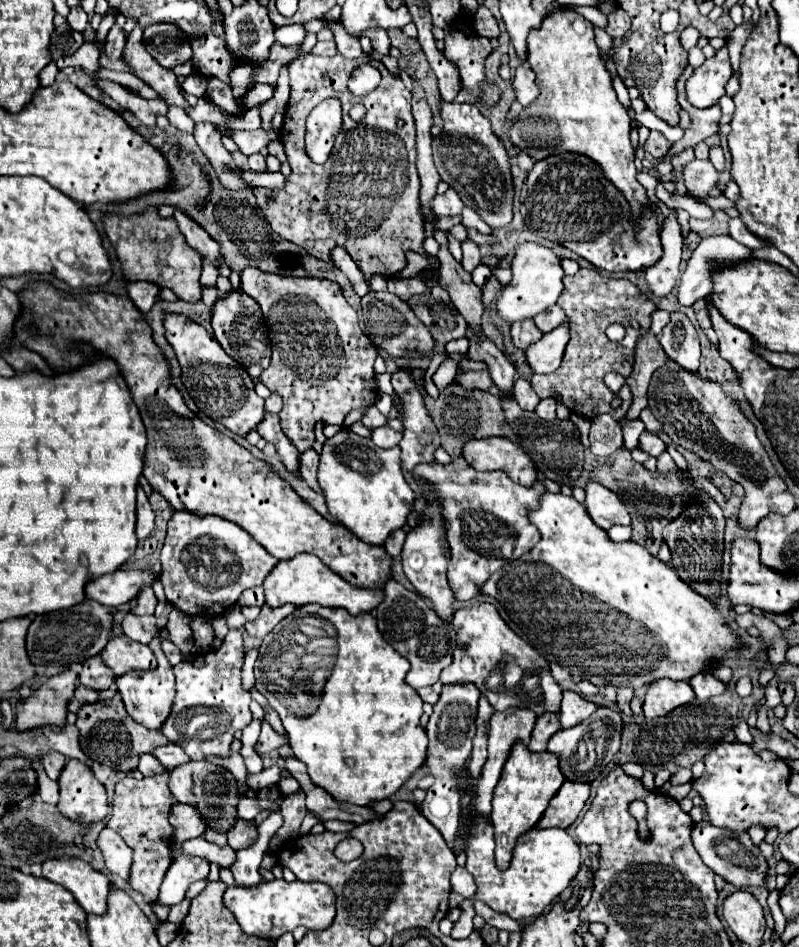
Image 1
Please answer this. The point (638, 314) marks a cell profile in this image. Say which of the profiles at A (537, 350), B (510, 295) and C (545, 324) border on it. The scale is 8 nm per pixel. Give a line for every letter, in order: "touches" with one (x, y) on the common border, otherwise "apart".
A: touches (563, 353)
B: touches (562, 290)
C: touches (562, 309)

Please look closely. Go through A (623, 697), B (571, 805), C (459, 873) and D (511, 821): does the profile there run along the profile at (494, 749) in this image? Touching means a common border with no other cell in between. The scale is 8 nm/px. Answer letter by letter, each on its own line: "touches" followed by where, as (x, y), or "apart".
A: apart
B: apart
C: apart
D: touches (500, 773)

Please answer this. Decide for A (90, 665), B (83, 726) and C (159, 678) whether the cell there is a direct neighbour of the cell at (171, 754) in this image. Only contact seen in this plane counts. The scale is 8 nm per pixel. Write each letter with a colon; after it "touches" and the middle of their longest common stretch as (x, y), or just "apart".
A: apart
B: touches (159, 746)
C: apart

